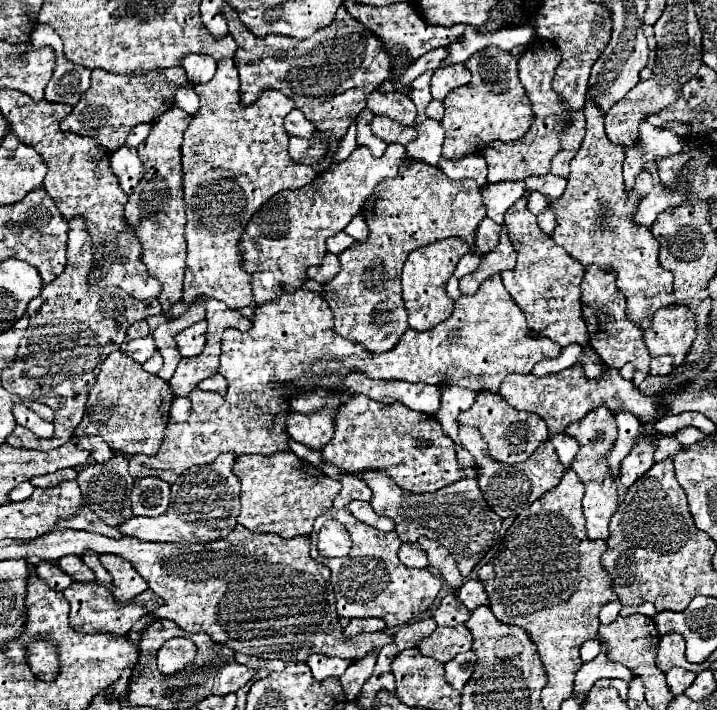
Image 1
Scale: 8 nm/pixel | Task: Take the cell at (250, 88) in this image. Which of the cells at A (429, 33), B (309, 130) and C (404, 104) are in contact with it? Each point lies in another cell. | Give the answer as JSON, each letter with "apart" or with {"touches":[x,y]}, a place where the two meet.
{"A":{"touches":[369,31]},"B":{"touches":[309,119]},"C":{"touches":[368,95]}}

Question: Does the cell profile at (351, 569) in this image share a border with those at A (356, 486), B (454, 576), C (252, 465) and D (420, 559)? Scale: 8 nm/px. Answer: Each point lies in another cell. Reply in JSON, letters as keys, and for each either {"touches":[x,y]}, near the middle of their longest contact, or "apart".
{"A":{"touches":[339,508]},"B":{"touches":[437,573]},"C":{"touches":[315,520]},"D":{"touches":[405,564]}}

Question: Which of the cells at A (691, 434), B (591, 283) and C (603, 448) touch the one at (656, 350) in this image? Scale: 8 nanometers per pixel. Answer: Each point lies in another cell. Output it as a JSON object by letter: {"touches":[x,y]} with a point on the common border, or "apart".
{"A":"apart","B":{"touches":[647,349]},"C":"apart"}

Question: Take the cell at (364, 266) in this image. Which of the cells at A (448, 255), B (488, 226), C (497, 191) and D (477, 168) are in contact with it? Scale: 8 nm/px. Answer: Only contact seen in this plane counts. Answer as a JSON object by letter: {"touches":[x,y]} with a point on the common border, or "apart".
{"A":{"touches":[405,262]},"B":{"touches":[475,234]},"C":{"touches":[483,202]},"D":{"touches":[458,178]}}

